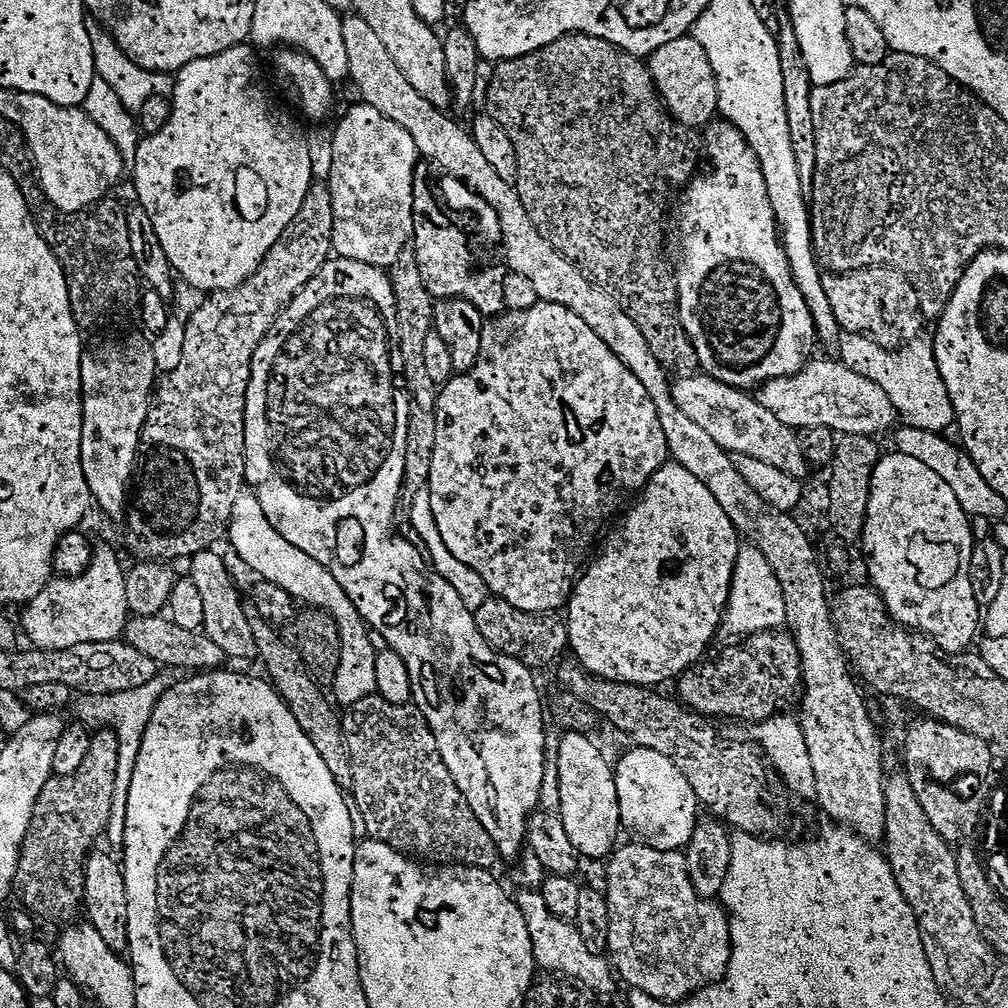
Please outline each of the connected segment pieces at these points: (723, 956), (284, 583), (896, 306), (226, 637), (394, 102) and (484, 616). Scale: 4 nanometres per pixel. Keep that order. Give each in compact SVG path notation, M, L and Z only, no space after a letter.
M643 842L633 843L626 845L625 848L623 846L617 847L607 861L607 864L609 863L608 888L606 887L608 898L607 959L614 969L615 975L619 979L621 976L629 984L627 986L629 989L641 992L642 994L650 994L650 998L654 998L655 1000L667 1000L669 1002L687 1000L693 992L724 979L728 963L730 962L730 954L732 953L732 939L730 938L730 930L728 929L728 914L715 899L699 896L694 890L688 877L688 871L686 870L683 851L667 852L666 850L652 849L650 845L646 845Z
M236 507L226 534L237 556L244 559L245 566L250 570L258 570L258 576L263 581L280 586L297 603L319 608L347 607L348 596L338 585L337 579L320 562L282 538L271 526L262 509L251 507Z
M863 268L857 272L837 272L825 275L824 296L828 299L828 308L832 316L841 324L844 332L853 332L859 336L867 336L878 346L889 350L901 348L903 344L909 344L921 335L920 327L926 324L924 315L920 313L918 294L914 286L893 268Z
M201 550L191 557L192 573L190 579L198 588L202 598L203 613L205 620L203 624L203 635L210 637L224 652L229 661L257 659L256 647L254 646L254 633L250 631L250 622L246 618L244 610L245 603L240 600L240 592L232 581L232 572L228 564L216 552Z
M350 14L343 19L342 39L345 41L346 54L349 55L350 70L349 79L354 82L357 90L360 92L361 101L365 104L373 106L374 110L378 110L380 114L389 118L392 122L397 122L398 126L402 126L402 130L406 130L406 134L410 134L410 138L414 138L414 146L420 151L421 157L426 161L433 160L438 167L444 172L449 172L457 182L476 176L480 172L483 160L482 153L475 145L471 131L467 127L458 128L444 112L439 112L434 105L431 104L429 97L423 92L418 92L410 82L402 75L395 65L394 58L390 58L387 53L386 46L379 41L378 34L375 33L370 26L366 25L366 20L355 14Z
M489 595L488 600L482 602L482 606L478 606L474 615L478 634L486 638L488 645L495 652L501 652L522 662L527 668L539 670L547 664L555 665L561 659L559 656L569 651L568 626L559 615L518 610L518 606L510 606L510 602L493 595Z

